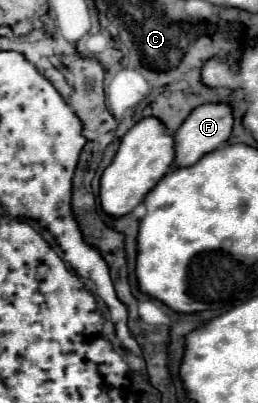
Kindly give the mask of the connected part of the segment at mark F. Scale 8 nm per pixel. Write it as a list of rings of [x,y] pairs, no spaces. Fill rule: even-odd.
[[[207,103],[197,107],[175,131],[175,167],[189,167],[203,155],[225,145],[233,129],[231,107]]]

